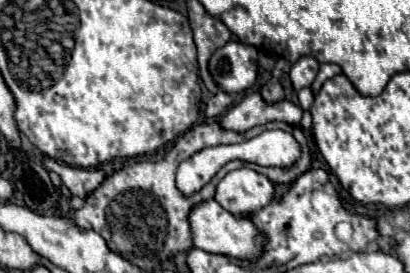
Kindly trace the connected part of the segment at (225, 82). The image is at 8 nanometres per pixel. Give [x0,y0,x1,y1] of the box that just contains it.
[209,41,257,95]

